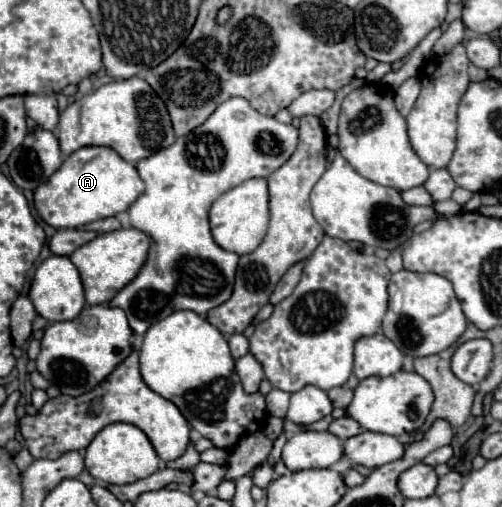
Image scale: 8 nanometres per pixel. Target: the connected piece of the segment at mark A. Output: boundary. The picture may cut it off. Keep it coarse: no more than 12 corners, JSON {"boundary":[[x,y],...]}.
{"boundary":[[79,148],[33,192],[43,222],[81,228],[145,190],[115,150]]}

